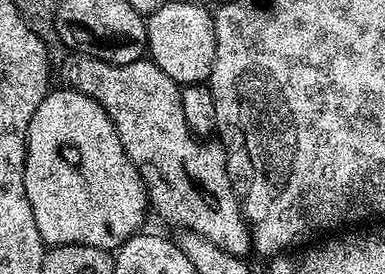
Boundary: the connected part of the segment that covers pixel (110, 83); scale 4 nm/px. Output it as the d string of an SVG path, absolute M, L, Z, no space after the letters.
M69 57L72 58L68 61L67 84L79 93L95 99L114 123L118 139L122 139L122 147L130 163L134 163L138 175L148 189L151 212L156 212L166 224L177 225L177 230L197 233L202 235L202 239L210 239L210 243L222 247L222 251L234 257L247 258L253 252L252 230L244 220L240 200L232 189L224 146L219 140L201 139L189 131L186 119L182 115L181 86L177 85L174 79L170 79L170 75L166 75L166 71L162 71L162 67L155 65L151 59L141 59L125 65L111 65L97 57Z

